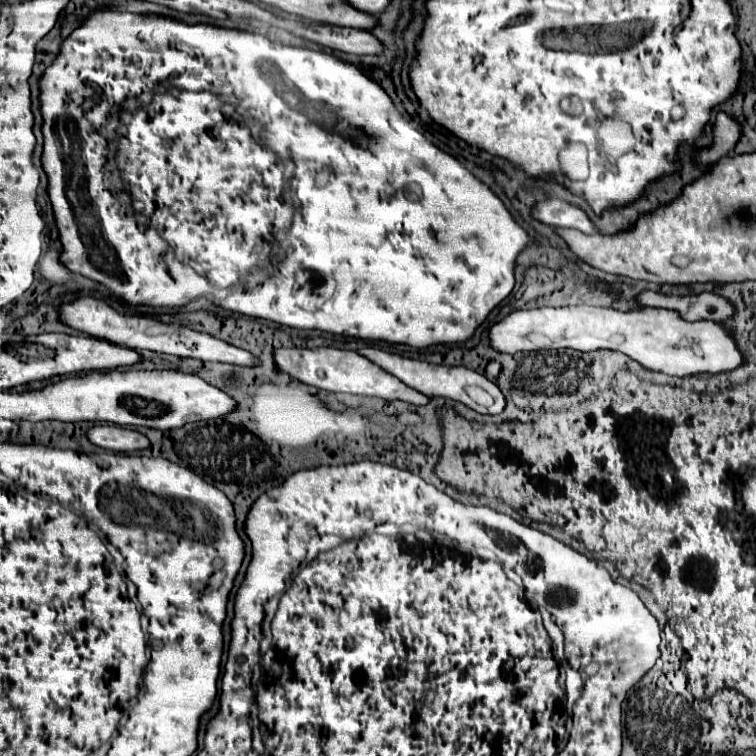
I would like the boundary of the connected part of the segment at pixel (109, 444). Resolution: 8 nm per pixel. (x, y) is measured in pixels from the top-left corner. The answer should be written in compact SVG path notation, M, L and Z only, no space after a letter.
M97 424L87 430L89 442L99 448L113 452L139 452L149 448L149 440L135 430L113 426L113 424Z

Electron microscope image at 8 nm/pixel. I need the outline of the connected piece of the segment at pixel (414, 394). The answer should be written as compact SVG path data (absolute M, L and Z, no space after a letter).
M277 348L273 350L273 360L277 368L291 378L327 390L327 392L347 392L347 394L359 394L359 396L377 396L383 400L403 400L415 406L423 406L429 402L429 398L395 376L387 374L367 358L363 358L357 352L351 350L341 350L341 348Z

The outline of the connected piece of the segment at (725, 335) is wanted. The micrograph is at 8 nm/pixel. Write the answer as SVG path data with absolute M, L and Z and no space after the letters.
M581 304L567 308L513 310L501 322L489 328L489 346L503 354L557 348L573 348L579 352L591 352L599 348L619 350L629 358L637 360L647 370L665 372L669 376L689 376L703 372L717 374L743 364L741 352L737 350L733 336L719 322L683 322L673 310L657 308L621 312L615 308Z

